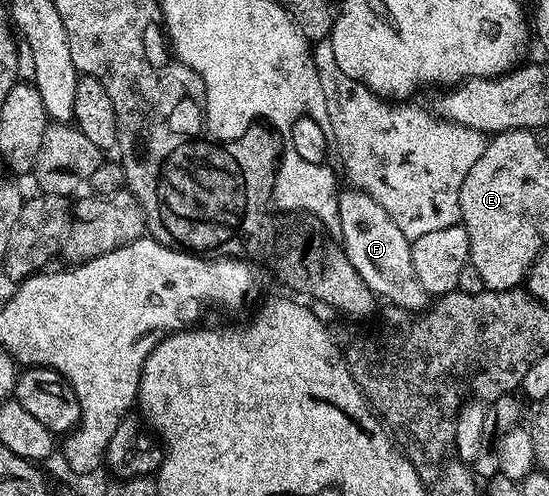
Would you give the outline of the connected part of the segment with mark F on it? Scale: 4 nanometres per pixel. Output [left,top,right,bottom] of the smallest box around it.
[336,190,431,312]

